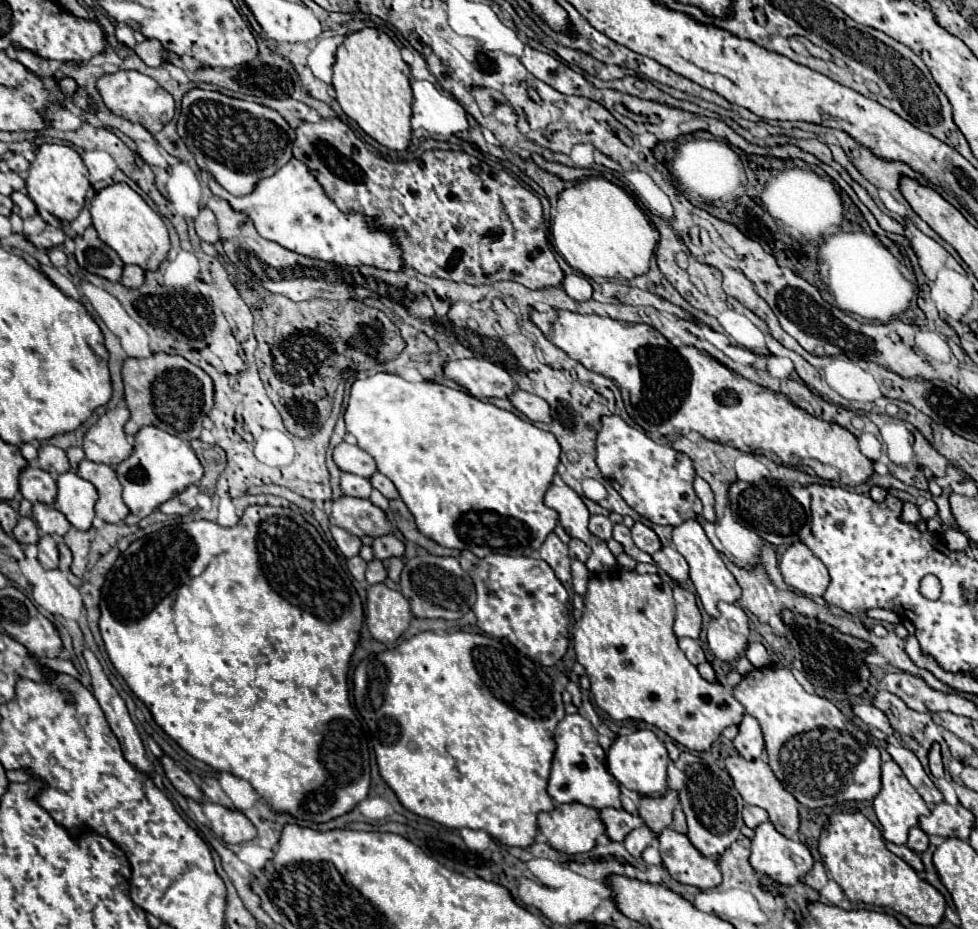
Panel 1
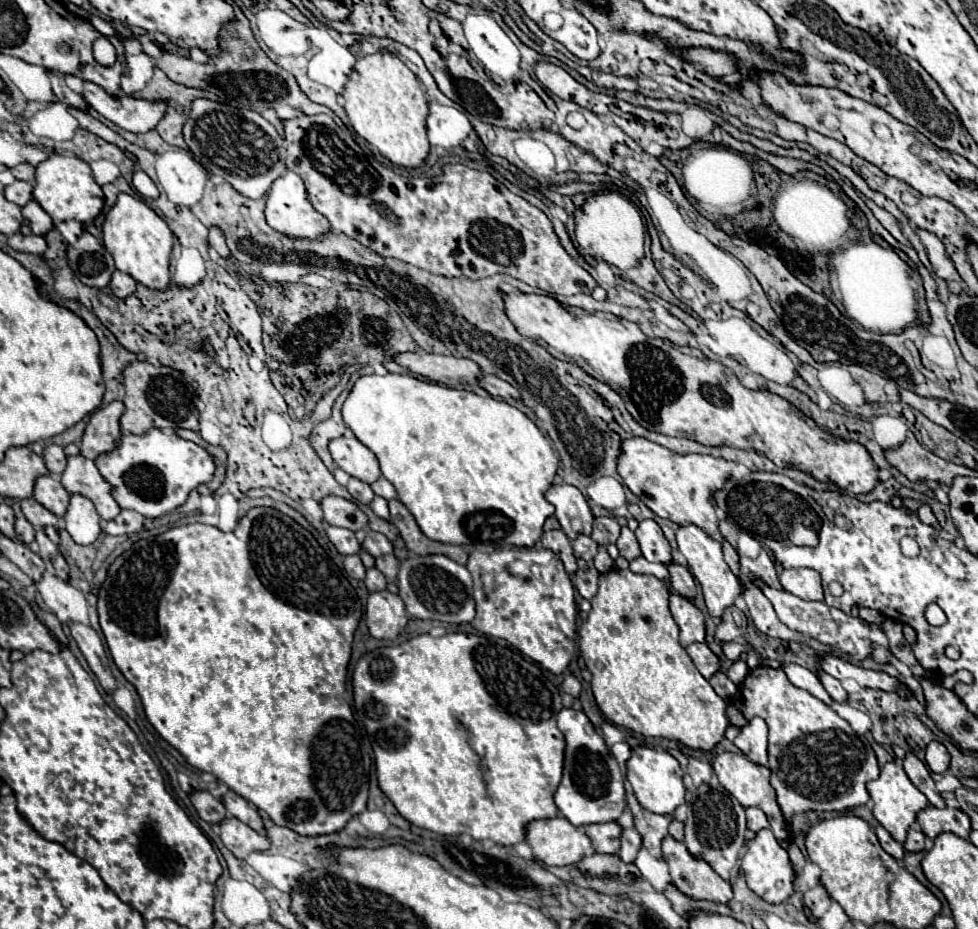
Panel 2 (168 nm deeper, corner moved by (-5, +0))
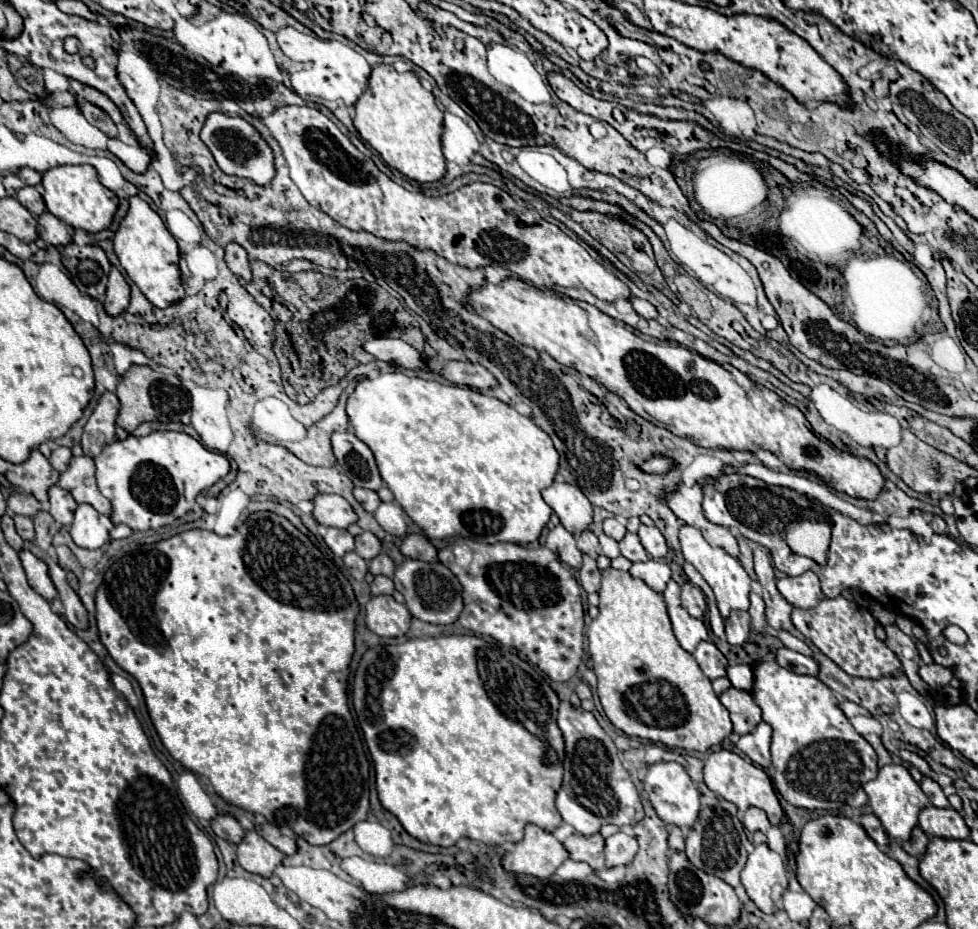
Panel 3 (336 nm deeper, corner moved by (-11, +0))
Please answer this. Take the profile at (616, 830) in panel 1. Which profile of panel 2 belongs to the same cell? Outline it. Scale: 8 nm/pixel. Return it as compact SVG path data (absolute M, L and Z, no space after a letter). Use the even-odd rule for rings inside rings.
M614 822L592 824L592 826L584 826L582 832L590 838L596 854L618 852L618 832L622 832L622 828L618 824L614 824Z

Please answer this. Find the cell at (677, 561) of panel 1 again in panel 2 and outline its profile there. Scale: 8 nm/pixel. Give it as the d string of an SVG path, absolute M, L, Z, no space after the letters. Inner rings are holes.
M670 564L668 572L670 572L670 588L676 594L684 596L686 600L694 600L696 598L696 584L694 584L690 570L684 566L678 566L678 564Z

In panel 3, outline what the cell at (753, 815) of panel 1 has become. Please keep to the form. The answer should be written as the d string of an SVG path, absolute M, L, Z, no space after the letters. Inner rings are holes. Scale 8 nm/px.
M748 808L748 810L744 812L744 816L742 816L742 822L744 822L746 830L750 830L750 832L760 830L760 832L764 832L764 834L766 834L768 828L772 826L770 820L768 820L768 816L766 816L766 812L760 810L760 808Z

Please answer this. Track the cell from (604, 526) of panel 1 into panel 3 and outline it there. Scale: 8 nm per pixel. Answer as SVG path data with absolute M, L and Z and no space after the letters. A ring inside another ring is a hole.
M616 518L604 520L604 524L602 524L602 530L604 530L604 534L606 534L606 536L614 538L616 542L620 542L620 540L624 538L624 534L626 534L626 528L624 528L624 524L622 524L620 520L616 520Z

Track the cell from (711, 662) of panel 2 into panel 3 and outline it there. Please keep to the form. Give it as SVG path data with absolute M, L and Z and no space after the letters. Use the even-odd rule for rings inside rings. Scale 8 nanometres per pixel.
M704 640L698 644L698 648L694 650L692 654L698 662L698 666L702 668L702 672L710 678L710 680L716 680L720 676L726 676L726 658L724 654L714 646L712 640Z

